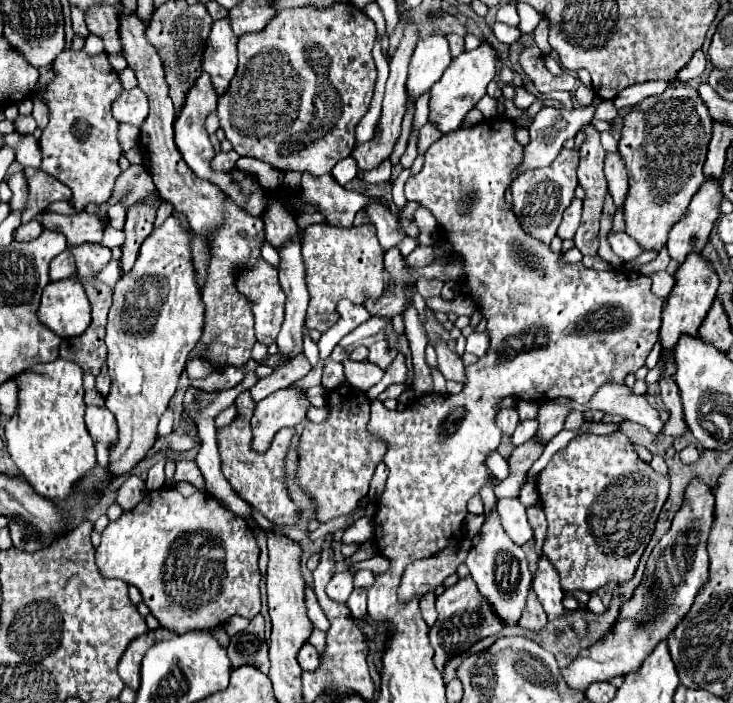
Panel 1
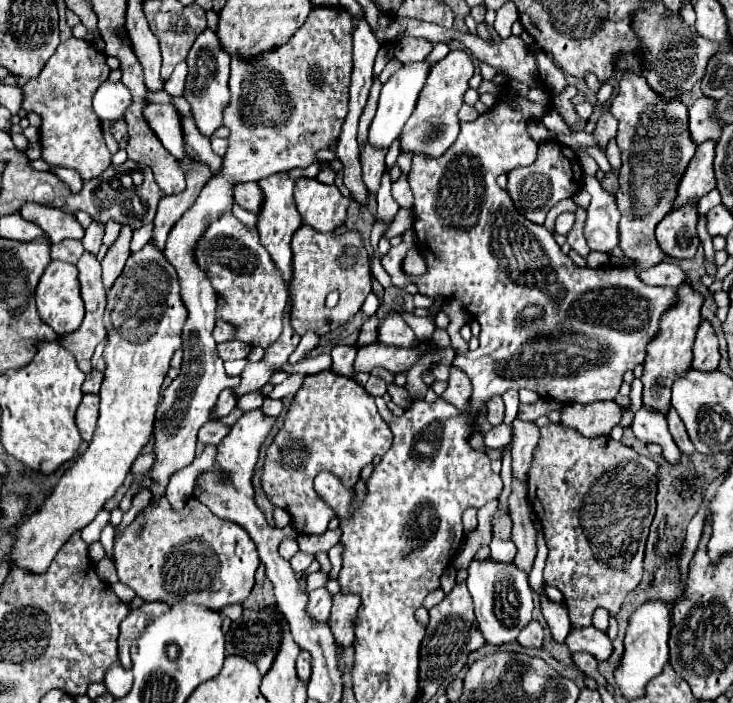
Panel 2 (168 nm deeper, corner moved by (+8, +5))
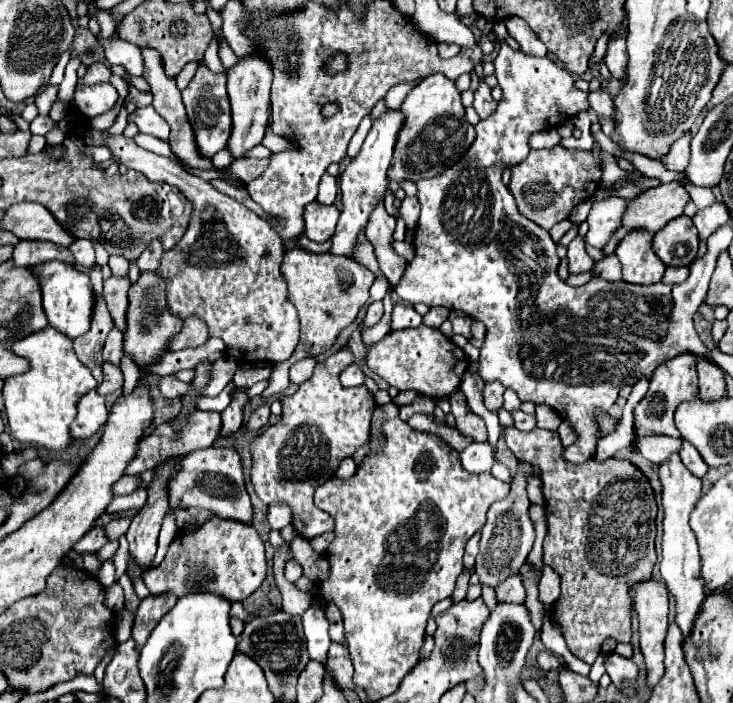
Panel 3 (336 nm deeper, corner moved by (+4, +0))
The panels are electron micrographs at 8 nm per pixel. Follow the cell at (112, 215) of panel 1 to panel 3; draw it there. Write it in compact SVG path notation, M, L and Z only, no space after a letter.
M121 256L109 257L108 265L114 276L127 276L129 272L129 261Z

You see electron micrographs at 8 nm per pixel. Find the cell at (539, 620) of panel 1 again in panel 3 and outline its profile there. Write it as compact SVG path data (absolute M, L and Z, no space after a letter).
M540 652L536 660L538 660L538 666L540 666L542 670L554 670L554 668L560 666L558 658L556 658L552 652Z

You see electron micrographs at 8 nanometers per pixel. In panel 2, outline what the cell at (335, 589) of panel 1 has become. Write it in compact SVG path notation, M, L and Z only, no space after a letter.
M320 587L316 591L308 593L308 605L306 605L306 613L312 621L316 623L326 623L330 617L330 607L332 607L332 595Z

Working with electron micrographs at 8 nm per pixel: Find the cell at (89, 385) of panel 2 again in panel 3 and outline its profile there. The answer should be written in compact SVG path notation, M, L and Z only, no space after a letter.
M104 362L104 368L102 370L104 370L104 380L102 380L102 384L96 386L96 392L100 396L106 396L106 394L112 394L112 392L120 390L122 384L124 384L124 378L122 378L120 368L114 366L114 364L110 364L110 362Z

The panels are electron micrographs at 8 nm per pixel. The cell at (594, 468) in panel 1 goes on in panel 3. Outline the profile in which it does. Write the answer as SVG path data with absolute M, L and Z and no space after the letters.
M506 428L506 444L514 452L518 460L536 464L540 468L546 518L548 518L548 534L544 540L544 562L552 566L552 570L562 580L562 594L554 602L552 616L562 626L562 634L570 652L584 660L586 664L594 664L600 656L600 644L606 636L612 636L616 642L630 642L630 610L632 596L630 590L638 582L644 582L652 576L652 568L656 562L654 538L656 538L656 498L648 478L628 460L608 458L598 462L590 458L584 464L570 464L564 460L564 446L560 436L550 430L534 428L530 432L520 432L516 428Z

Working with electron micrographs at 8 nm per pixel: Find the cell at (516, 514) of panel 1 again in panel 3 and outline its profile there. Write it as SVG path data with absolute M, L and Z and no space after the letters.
M518 572L510 574L496 586L496 598L500 598L502 602L524 602L524 586Z

